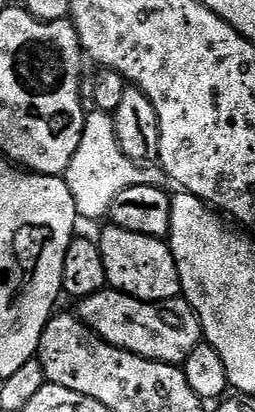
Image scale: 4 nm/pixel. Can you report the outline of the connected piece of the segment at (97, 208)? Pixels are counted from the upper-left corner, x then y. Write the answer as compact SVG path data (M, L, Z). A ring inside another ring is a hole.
M101 110L90 111L84 122L83 138L79 142L79 149L72 157L71 164L65 170L65 183L75 198L78 217L85 220L104 219L110 210L111 204L121 192L127 188L137 186L166 187L168 178L165 171L157 166L146 166L134 162L127 157L118 146L118 137L115 136L112 114Z

